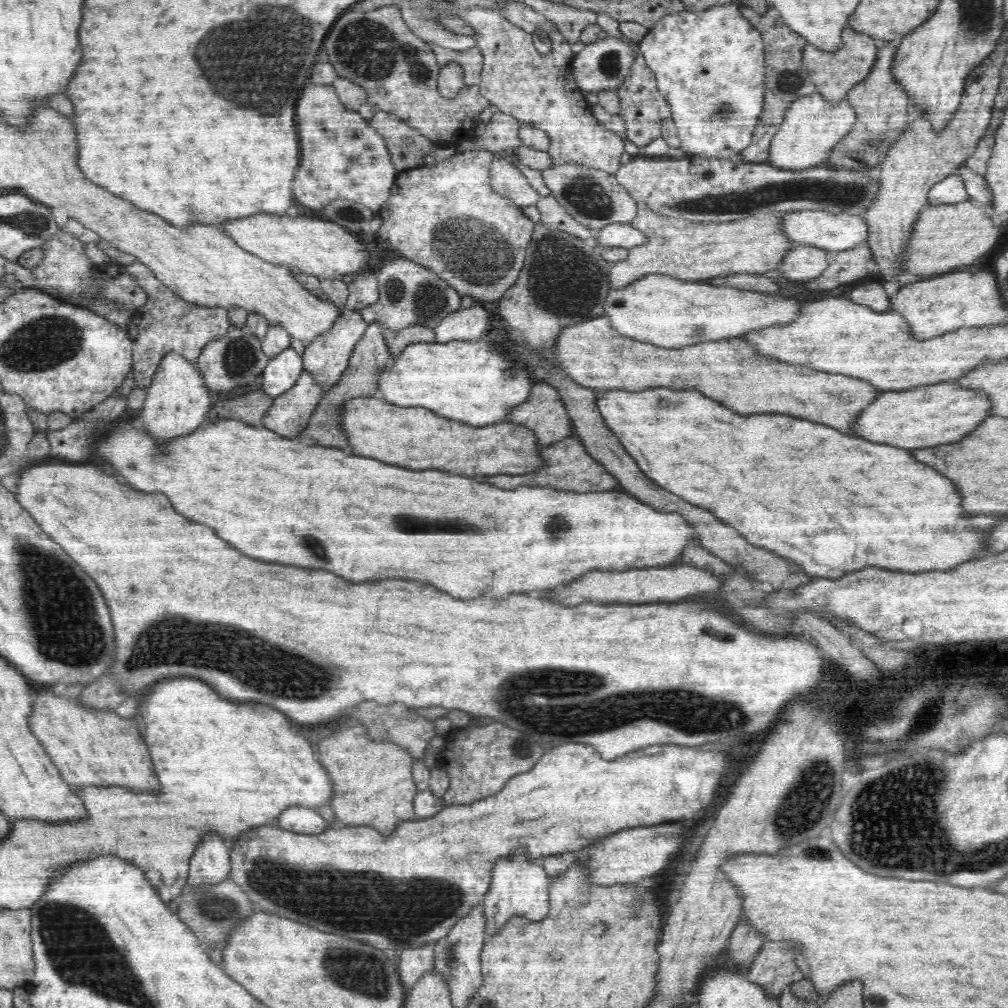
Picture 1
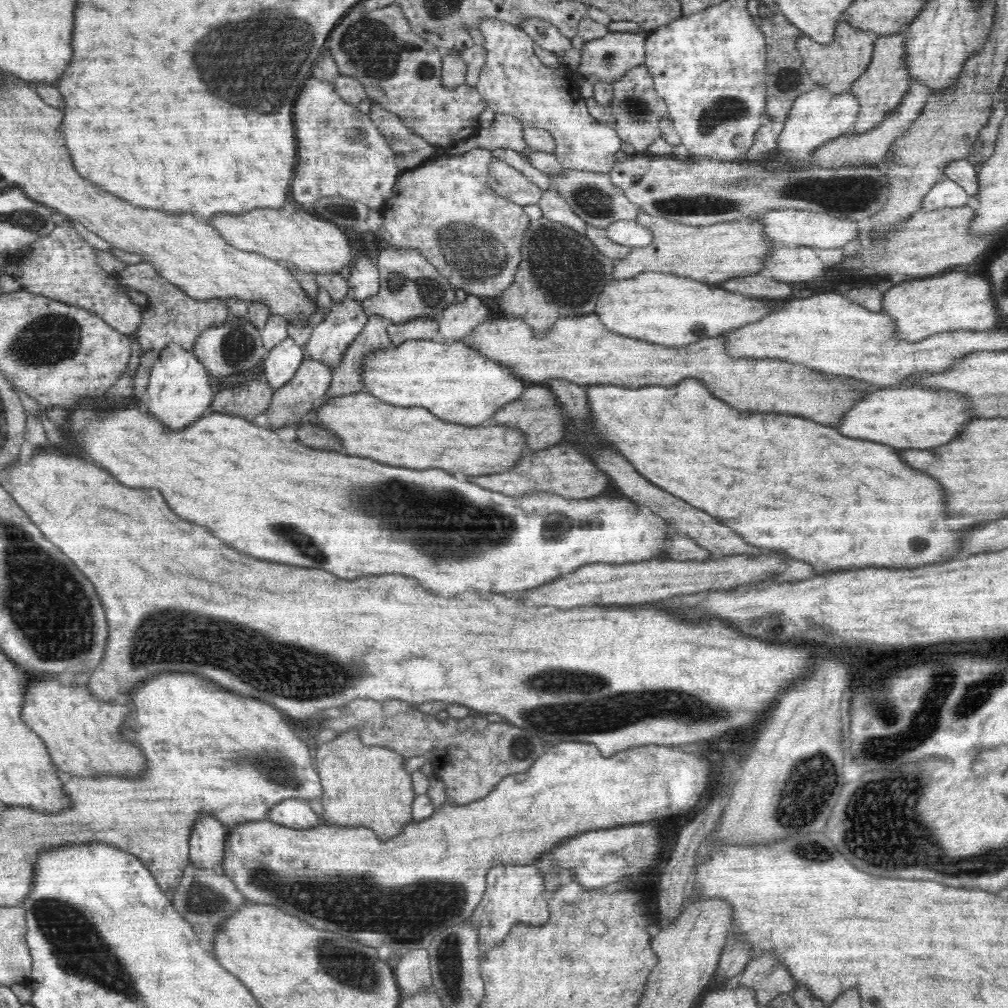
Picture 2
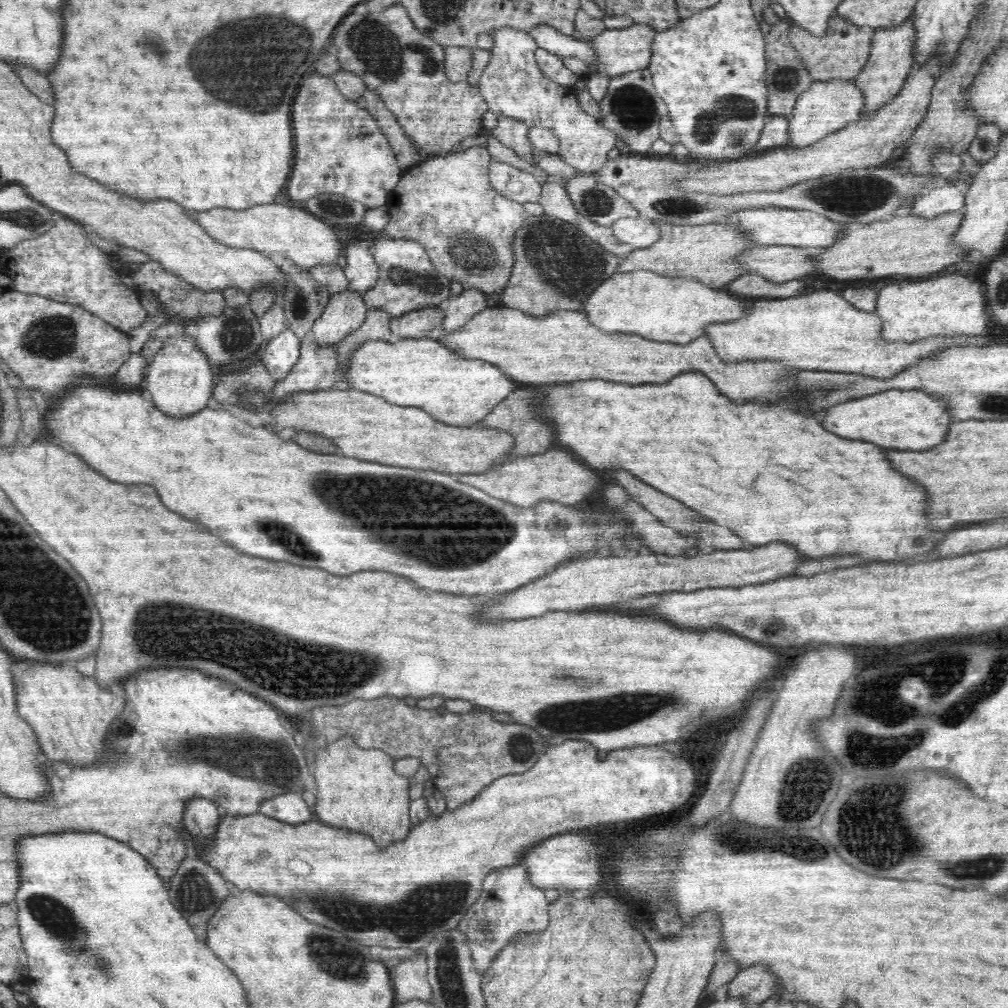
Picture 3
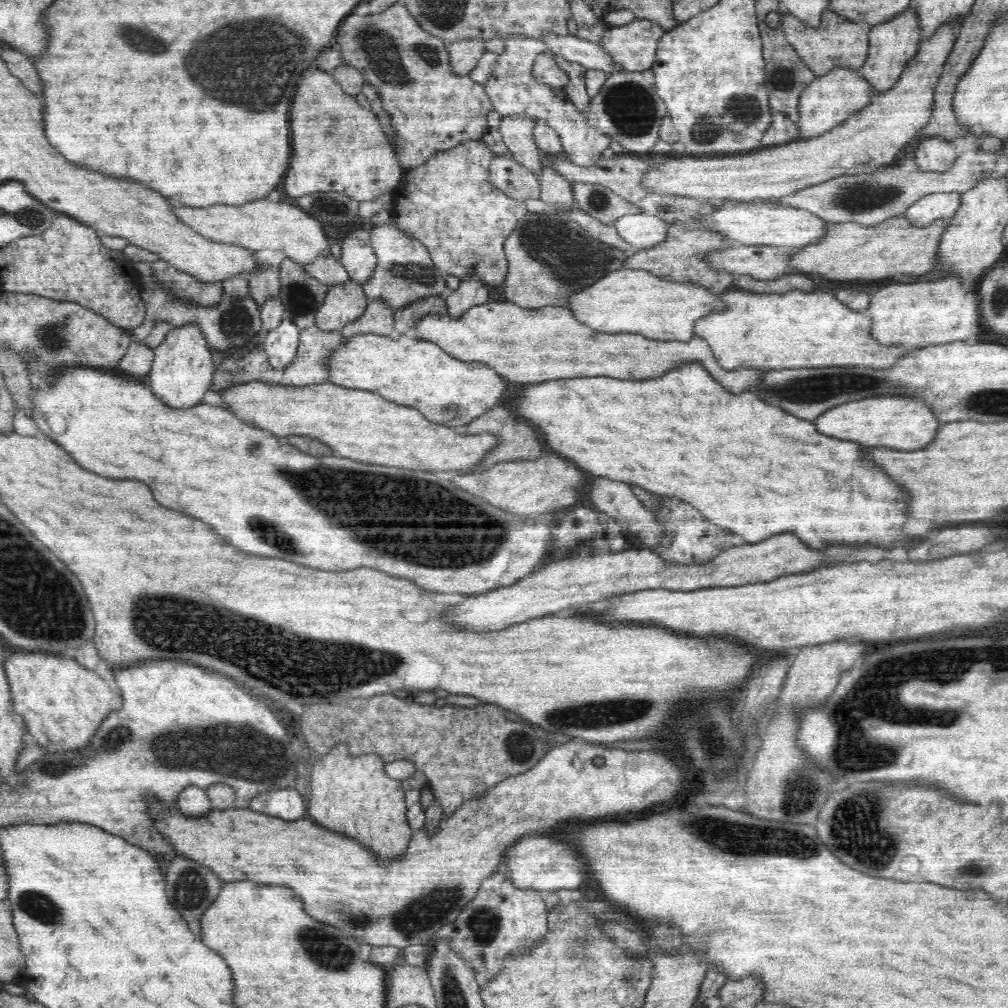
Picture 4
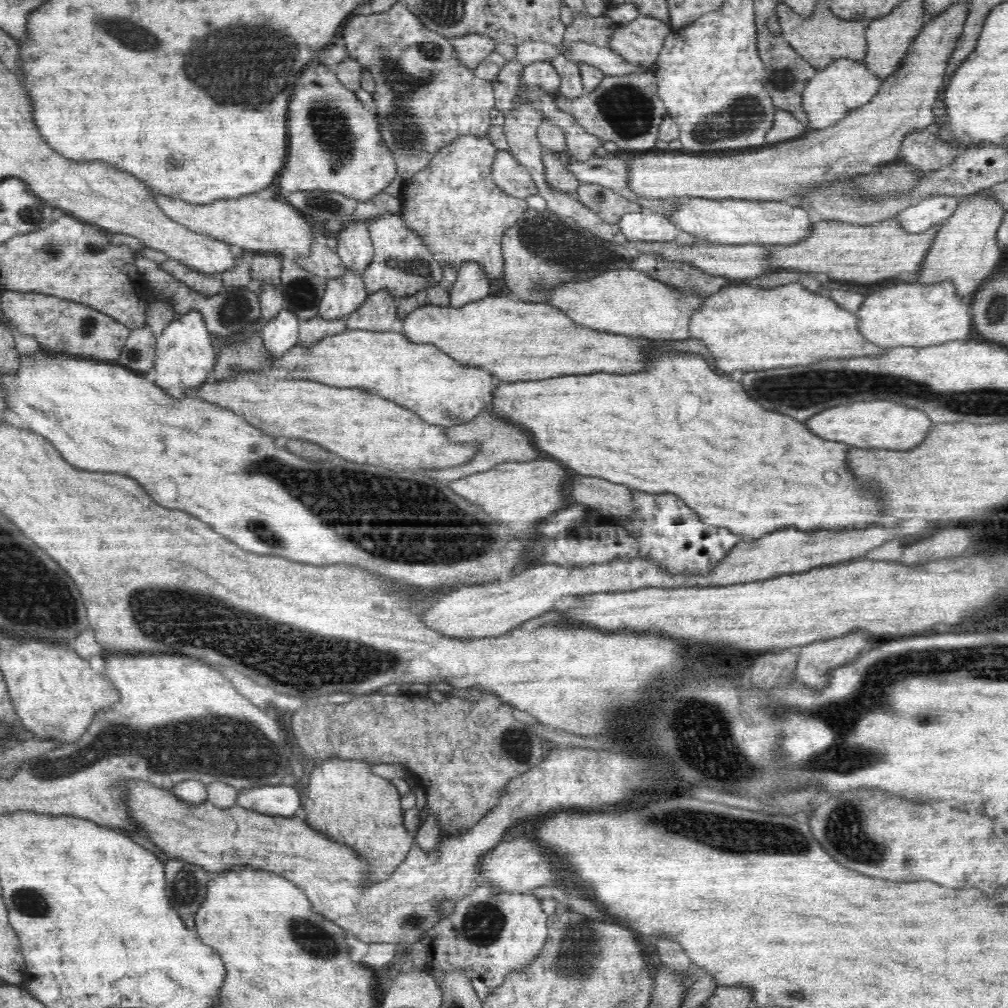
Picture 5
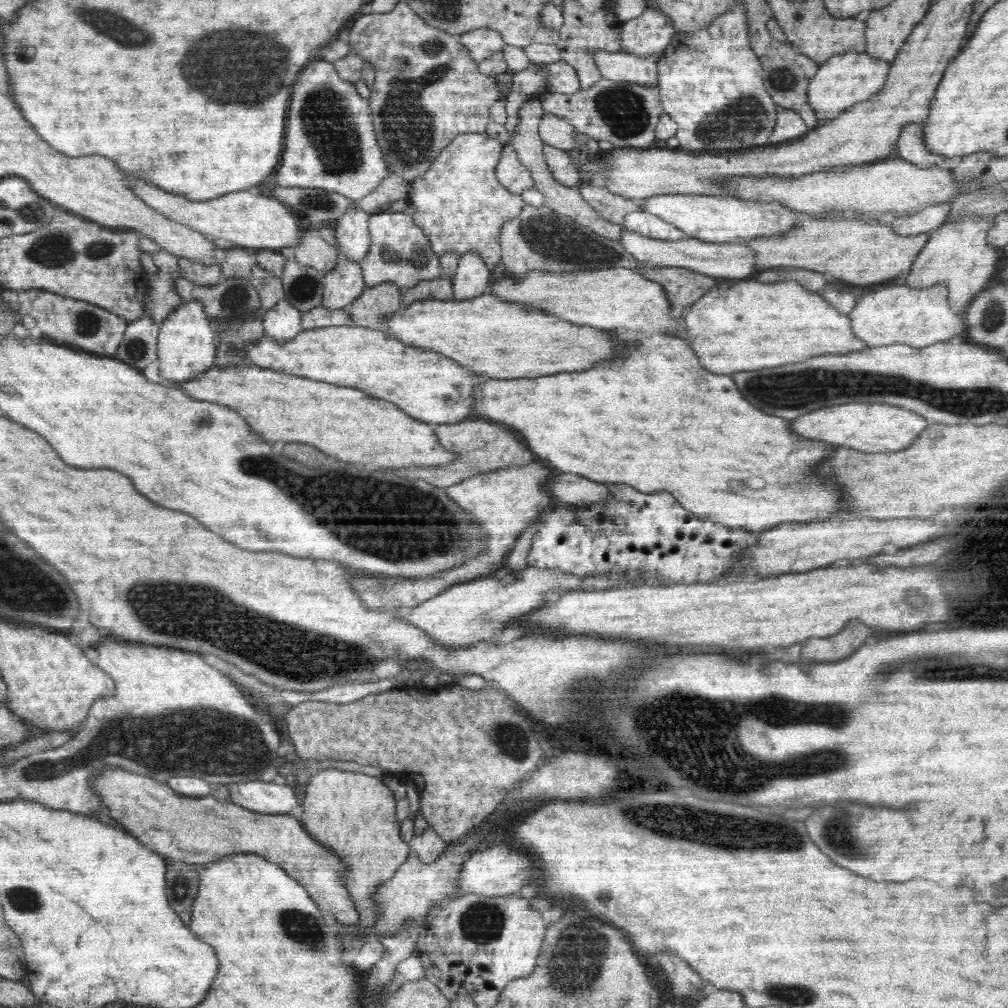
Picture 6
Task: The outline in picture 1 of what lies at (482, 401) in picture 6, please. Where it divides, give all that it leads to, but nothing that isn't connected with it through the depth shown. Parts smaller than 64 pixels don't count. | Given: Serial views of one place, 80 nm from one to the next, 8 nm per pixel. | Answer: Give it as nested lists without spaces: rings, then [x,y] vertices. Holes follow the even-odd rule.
[[[658,387],[646,391],[631,393],[628,391],[596,391],[596,404],[602,420],[616,435],[626,452],[636,461],[640,470],[653,480],[658,486],[668,489],[668,492],[676,496],[682,496],[690,504],[701,506],[716,514],[722,520],[730,518],[730,526],[736,528],[742,536],[752,545],[767,548],[777,555],[784,556],[788,561],[804,566],[803,572],[810,577],[820,579],[839,579],[856,570],[862,570],[866,566],[878,566],[878,568],[902,572],[926,572],[954,570],[954,566],[960,566],[971,562],[980,554],[980,544],[984,540],[982,534],[978,534],[974,528],[966,526],[966,514],[960,506],[960,496],[952,482],[944,476],[940,476],[936,470],[916,462],[914,455],[908,449],[894,448],[888,444],[872,444],[860,438],[846,436],[834,428],[828,428],[824,424],[814,424],[808,420],[792,418],[792,416],[780,416],[780,414],[762,414],[762,416],[740,416],[726,406],[714,402],[706,395],[696,390],[672,390]]]

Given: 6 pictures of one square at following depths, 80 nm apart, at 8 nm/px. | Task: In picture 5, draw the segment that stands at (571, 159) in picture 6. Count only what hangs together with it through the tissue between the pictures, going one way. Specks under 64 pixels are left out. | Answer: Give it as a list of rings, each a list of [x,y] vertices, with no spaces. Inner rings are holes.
[[[543,150],[542,162],[544,163],[544,169],[546,169],[546,174],[544,174],[546,175],[546,181],[552,189],[568,194],[577,192],[577,186],[580,182],[573,178],[568,170],[565,170],[565,166],[570,163],[570,159],[566,155]]]

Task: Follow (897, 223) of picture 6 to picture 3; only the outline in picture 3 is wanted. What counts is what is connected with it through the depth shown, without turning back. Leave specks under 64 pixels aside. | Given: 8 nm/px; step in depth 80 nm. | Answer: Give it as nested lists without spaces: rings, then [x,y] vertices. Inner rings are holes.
[[[942,184],[930,192],[920,194],[908,211],[916,216],[940,216],[944,212],[962,210],[964,197],[964,192],[957,185]]]

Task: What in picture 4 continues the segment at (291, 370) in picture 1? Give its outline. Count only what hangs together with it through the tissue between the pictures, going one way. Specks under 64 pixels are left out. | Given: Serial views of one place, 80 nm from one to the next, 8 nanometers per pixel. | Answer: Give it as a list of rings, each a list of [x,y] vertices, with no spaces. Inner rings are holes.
[[[285,316],[275,329],[269,330],[266,334],[262,346],[268,355],[268,362],[276,372],[284,370],[295,359],[300,331],[301,328]]]

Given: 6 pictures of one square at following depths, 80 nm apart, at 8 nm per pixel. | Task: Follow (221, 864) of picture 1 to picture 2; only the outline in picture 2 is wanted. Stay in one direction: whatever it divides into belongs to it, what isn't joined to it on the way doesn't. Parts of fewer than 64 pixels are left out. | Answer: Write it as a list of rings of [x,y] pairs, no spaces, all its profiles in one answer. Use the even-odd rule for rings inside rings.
[[[200,815],[189,840],[190,863],[221,873],[226,835],[226,826],[218,819],[212,815]]]

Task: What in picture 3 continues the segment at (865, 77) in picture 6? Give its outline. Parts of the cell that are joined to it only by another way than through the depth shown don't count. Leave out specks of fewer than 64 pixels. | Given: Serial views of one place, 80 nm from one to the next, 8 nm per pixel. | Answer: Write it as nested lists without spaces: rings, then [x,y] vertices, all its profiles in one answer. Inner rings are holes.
[[[830,80],[830,82],[814,82],[796,101],[792,117],[788,122],[788,137],[786,146],[789,148],[808,148],[819,140],[860,119],[864,108],[864,95],[857,90],[852,80]]]

